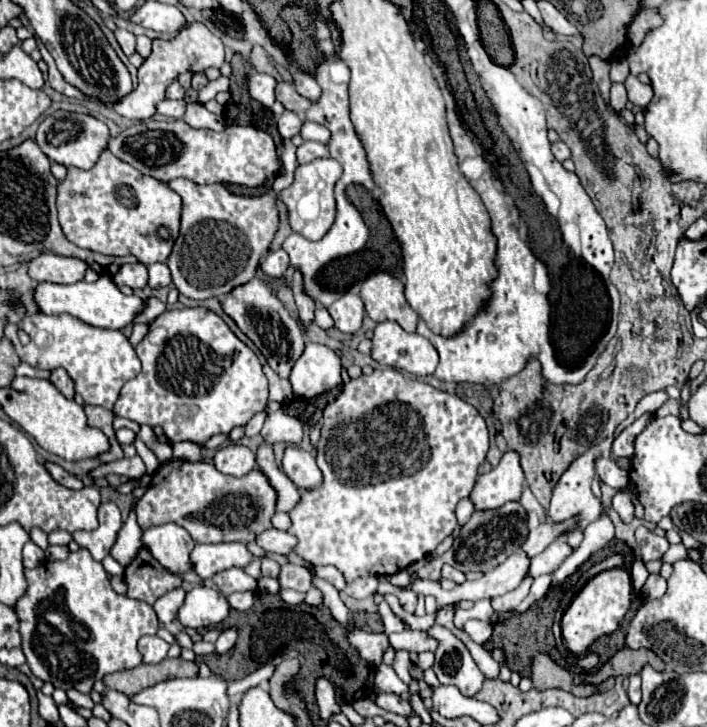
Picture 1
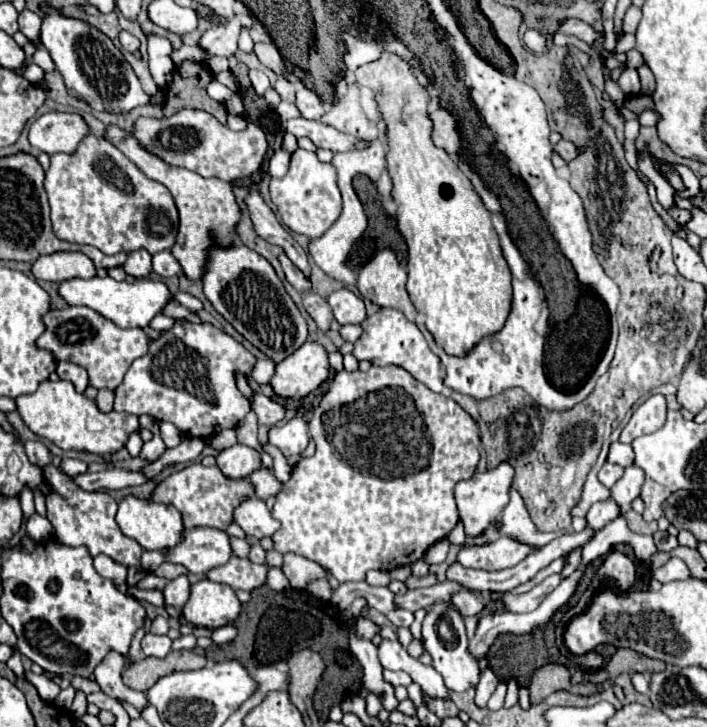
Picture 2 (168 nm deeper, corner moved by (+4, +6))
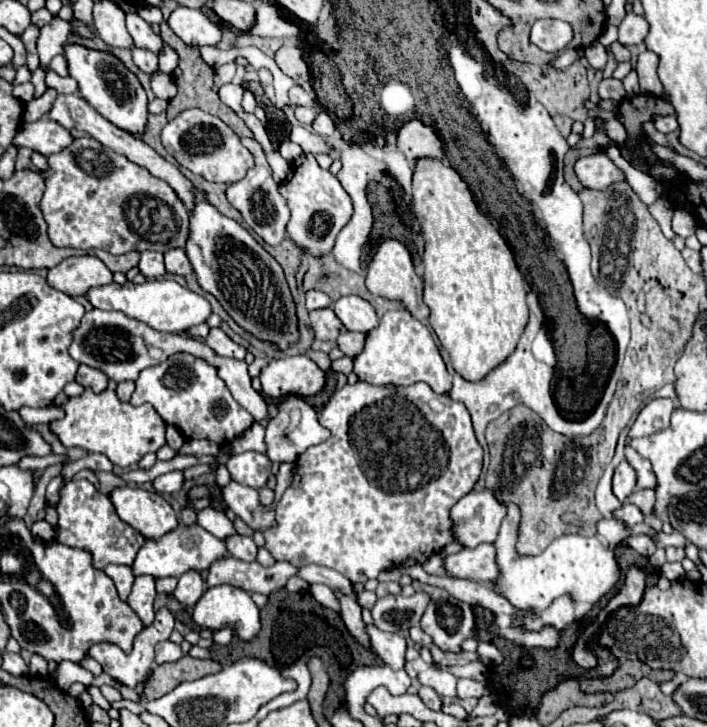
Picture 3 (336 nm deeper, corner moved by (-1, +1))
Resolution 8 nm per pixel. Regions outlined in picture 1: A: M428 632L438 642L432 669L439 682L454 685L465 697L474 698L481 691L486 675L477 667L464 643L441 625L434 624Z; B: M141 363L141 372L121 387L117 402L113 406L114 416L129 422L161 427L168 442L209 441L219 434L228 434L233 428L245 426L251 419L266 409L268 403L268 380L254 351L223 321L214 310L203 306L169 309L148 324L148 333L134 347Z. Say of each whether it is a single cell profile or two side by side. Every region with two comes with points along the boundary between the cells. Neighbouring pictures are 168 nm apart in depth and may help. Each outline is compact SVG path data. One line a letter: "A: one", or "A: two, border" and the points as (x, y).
A: one
B: one

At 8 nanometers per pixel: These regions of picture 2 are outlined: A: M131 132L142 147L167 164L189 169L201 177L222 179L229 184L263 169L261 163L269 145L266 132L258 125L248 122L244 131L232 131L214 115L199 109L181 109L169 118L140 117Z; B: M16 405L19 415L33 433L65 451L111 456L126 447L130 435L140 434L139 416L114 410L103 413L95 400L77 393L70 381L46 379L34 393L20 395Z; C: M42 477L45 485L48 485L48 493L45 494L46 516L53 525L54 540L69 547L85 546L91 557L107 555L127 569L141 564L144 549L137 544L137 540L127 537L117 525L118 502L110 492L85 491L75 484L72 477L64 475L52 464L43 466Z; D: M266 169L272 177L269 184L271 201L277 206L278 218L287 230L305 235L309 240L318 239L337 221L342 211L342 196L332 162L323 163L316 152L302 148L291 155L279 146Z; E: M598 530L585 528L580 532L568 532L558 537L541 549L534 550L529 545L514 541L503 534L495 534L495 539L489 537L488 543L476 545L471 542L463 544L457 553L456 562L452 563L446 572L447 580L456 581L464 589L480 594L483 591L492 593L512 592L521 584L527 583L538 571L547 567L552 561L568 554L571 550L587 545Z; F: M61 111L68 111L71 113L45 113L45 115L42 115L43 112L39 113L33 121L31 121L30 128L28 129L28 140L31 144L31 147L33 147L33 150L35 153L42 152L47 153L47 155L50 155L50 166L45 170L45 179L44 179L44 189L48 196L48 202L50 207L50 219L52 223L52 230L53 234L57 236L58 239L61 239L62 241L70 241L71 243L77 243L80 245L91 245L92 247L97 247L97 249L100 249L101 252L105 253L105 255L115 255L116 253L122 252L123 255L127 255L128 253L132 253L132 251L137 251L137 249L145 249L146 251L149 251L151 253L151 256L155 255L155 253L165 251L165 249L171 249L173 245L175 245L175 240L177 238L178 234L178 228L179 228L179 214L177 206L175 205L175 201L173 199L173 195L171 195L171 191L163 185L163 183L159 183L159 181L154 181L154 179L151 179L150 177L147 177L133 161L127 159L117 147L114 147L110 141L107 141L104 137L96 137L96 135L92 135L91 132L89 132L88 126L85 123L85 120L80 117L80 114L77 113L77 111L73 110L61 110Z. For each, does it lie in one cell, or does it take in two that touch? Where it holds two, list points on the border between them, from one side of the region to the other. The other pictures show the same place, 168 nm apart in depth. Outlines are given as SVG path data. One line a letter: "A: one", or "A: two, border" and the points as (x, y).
A: one
B: one
C: one
D: two, border (291, 155), (286, 172), (282, 176), (272, 178)
E: two, border (534, 550), (516, 564), (499, 570), (491, 571), (471, 568), (455, 562)
F: two, border (90, 132), (71, 152), (56, 152), (50, 155)

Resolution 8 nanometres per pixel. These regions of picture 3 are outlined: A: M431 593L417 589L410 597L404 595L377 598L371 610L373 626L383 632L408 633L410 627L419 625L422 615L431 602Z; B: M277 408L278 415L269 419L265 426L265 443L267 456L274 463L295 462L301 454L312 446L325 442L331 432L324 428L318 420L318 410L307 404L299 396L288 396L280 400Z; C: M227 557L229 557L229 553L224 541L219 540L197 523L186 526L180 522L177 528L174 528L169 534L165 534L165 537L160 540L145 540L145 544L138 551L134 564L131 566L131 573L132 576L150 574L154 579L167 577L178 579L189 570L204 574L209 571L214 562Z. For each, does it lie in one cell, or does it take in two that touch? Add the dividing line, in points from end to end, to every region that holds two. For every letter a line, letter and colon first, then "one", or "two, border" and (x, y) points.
A: one
B: one
C: one

